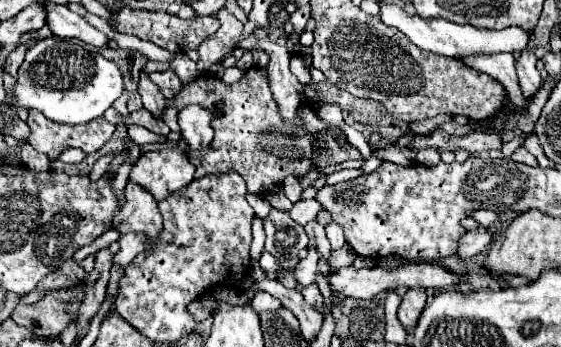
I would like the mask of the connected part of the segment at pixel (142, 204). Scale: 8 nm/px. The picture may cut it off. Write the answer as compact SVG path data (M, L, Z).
M127 181L125 197L127 197L127 203L113 217L113 227L121 235L141 231L141 233L147 233L151 241L157 239L163 225L161 225L161 213L157 209L157 201L151 197L151 193Z

